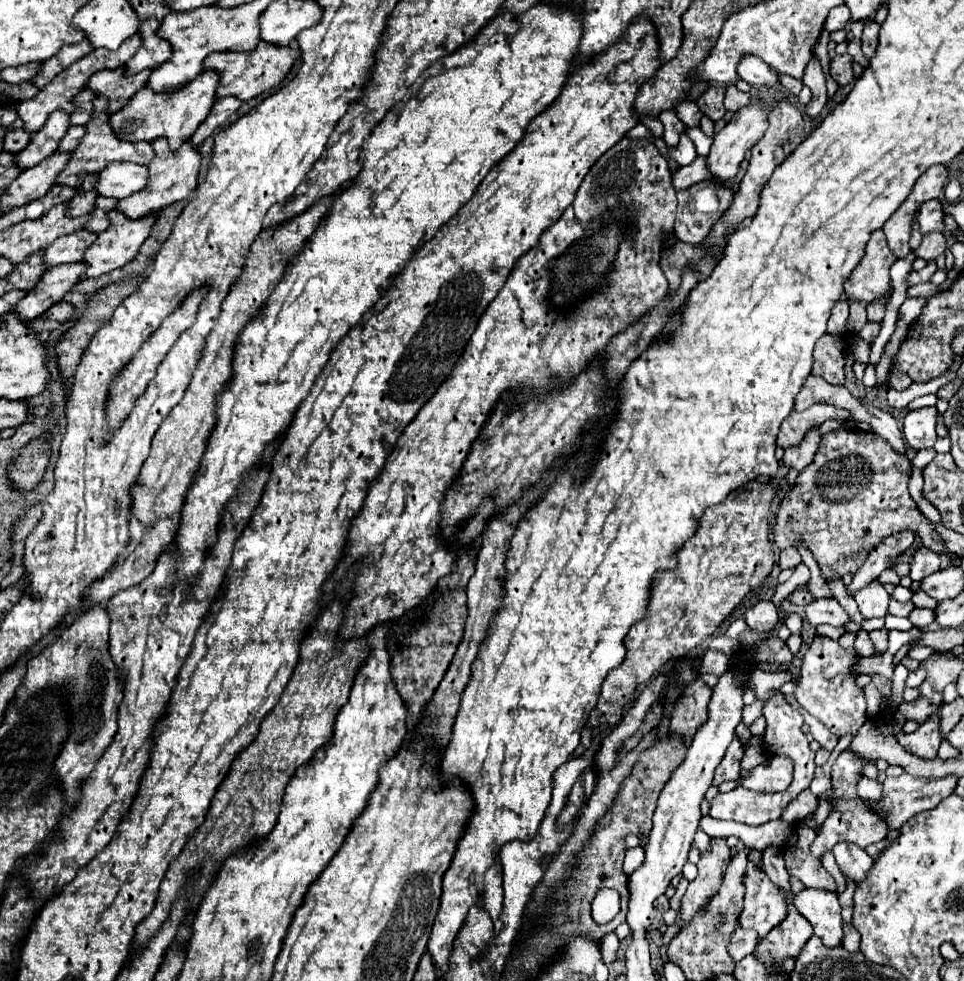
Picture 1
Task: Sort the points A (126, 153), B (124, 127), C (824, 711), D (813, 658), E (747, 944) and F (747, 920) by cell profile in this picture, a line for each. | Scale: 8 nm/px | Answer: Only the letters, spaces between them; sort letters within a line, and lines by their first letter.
A
B
C D
E
F

